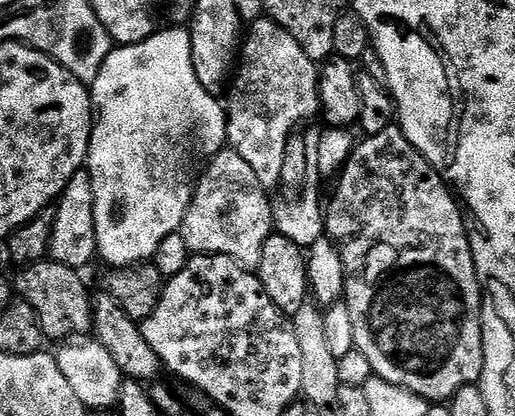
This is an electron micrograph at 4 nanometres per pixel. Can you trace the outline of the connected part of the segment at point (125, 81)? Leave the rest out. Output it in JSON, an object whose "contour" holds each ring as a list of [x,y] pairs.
{"contour":[[[168,26],[168,29],[158,30],[150,38],[137,44],[125,44],[113,47],[112,53],[102,62],[102,70],[98,70],[98,78],[91,81],[90,91],[92,103],[98,109],[92,125],[92,141],[88,147],[86,170],[94,186],[94,218],[96,219],[96,250],[99,259],[105,260],[113,268],[128,268],[132,265],[143,265],[151,261],[152,255],[158,250],[162,238],[180,232],[184,226],[186,210],[192,201],[193,191],[198,183],[198,168],[196,163],[207,161],[209,158],[224,151],[228,142],[228,114],[225,105],[215,96],[211,96],[198,82],[198,74],[194,74],[192,61],[192,34],[184,26]]]}

